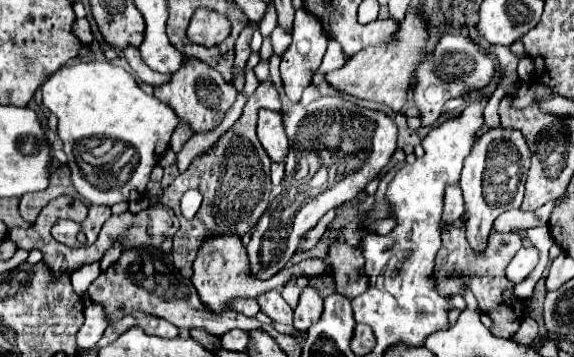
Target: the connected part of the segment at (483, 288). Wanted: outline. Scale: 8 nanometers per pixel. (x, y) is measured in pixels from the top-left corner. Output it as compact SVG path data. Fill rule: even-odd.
M493 229L491 235L489 235L485 253L473 253L473 249L467 247L467 257L465 259L469 259L469 261L465 261L465 265L461 265L461 259L457 259L455 253L449 253L449 257L439 257L439 253L437 253L435 269L433 269L437 289L441 289L441 293L447 299L451 295L459 295L465 287L475 291L473 295L479 301L481 311L485 315L493 317L497 327L505 327L505 335L495 335L495 337L513 339L513 335L517 333L517 329L519 329L519 325L525 317L525 303L521 303L521 299L513 293L513 283L509 283L509 279L505 277L505 269L519 249L521 249L521 235L519 233L515 233L515 231L499 233L499 231Z

